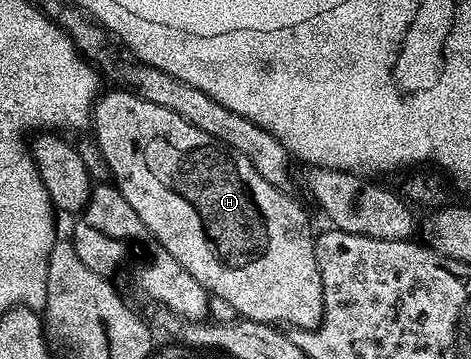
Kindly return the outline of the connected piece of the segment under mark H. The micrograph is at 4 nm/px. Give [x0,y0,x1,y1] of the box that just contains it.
[92,88,323,330]

